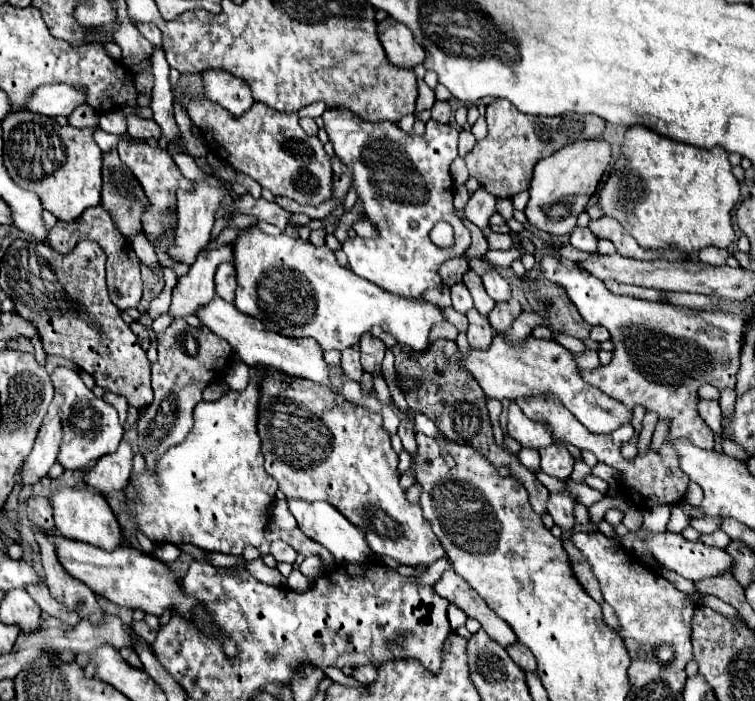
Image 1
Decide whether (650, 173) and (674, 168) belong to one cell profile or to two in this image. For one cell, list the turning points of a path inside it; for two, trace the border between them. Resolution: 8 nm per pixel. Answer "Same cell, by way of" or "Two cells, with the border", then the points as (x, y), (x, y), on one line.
Same cell, by way of (662, 170)

